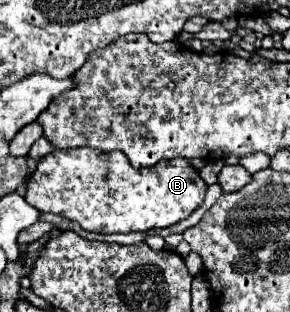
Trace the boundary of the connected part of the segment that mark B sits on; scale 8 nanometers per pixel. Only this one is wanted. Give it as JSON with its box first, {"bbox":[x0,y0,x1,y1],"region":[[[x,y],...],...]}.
{"bbox":[24,148,204,234],"region":[[[72,148],[52,150],[38,160],[36,170],[26,182],[24,200],[40,208],[40,212],[66,216],[84,230],[114,234],[168,228],[188,218],[204,202],[204,196],[204,180],[184,158],[160,160],[154,166],[134,168],[120,150],[98,152],[94,148]]]}

